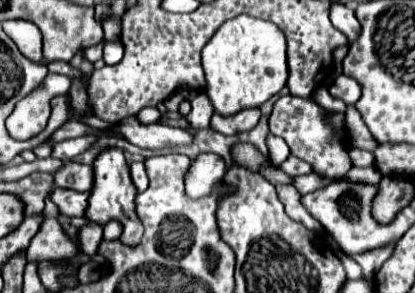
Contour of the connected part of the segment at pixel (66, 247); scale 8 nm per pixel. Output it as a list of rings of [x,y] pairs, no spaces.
[[[50,193],[46,197],[44,215],[46,219],[26,251],[28,263],[44,261],[44,259],[66,259],[78,251],[78,247],[68,239],[68,235],[62,231],[58,223],[58,207],[50,199]]]

